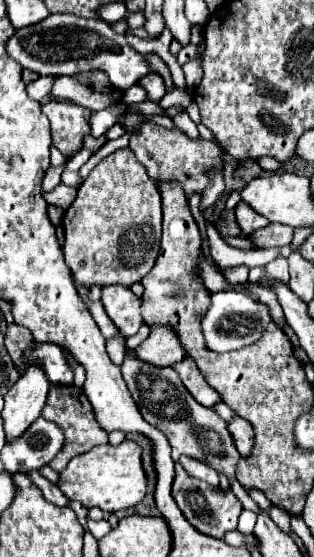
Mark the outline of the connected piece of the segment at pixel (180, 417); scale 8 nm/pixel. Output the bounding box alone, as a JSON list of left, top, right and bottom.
[121,350,241,480]

